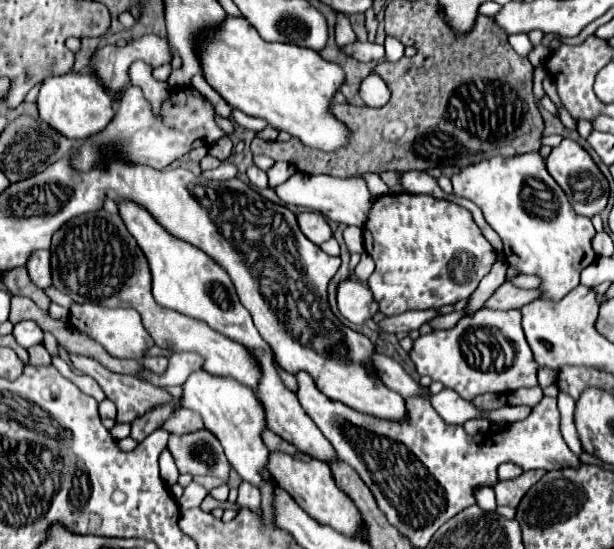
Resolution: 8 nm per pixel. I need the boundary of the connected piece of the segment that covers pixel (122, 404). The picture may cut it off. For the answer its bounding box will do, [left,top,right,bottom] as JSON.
[69,354,181,424]

